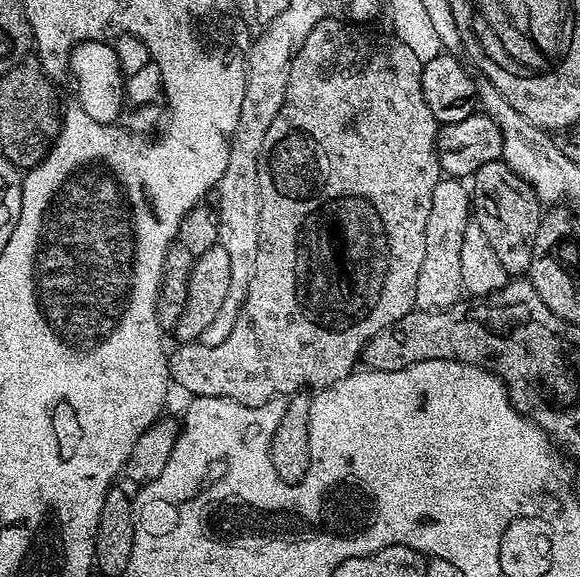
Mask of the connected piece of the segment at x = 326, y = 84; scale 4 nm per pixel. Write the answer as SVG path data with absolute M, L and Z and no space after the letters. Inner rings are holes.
M325 18L319 20L316 24L316 28L310 30L306 42L302 42L302 46L297 50L296 57L292 59L292 65L290 66L290 82L286 86L286 98L282 102L282 110L278 114L278 118L274 118L274 122L270 122L270 130L266 130L266 139L262 142L262 154L258 158L258 190L260 191L258 258L254 262L254 270L252 271L252 277L248 283L244 305L238 314L238 322L234 322L234 330L230 330L230 338L226 338L226 342L218 342L218 346L206 346L199 342L193 342L190 344L180 344L176 346L176 349L171 349L168 357L168 375L171 383L175 385L175 387L177 384L182 391L188 392L187 395L189 397L221 396L222 398L230 398L239 404L257 408L263 404L268 404L274 399L288 398L293 394L300 394L308 390L304 388L312 388L311 390L328 388L334 382L338 382L342 378L349 376L357 365L361 363L366 342L370 342L370 338L374 338L374 334L386 330L386 326L398 322L398 318L402 318L406 313L416 308L418 270L422 270L422 258L426 254L426 221L430 219L430 198L434 198L434 186L438 186L438 182L442 178L439 154L436 152L438 125L434 118L434 114L430 114L430 106L426 106L426 98L422 94L422 70L424 66L420 59L418 59L402 41L396 39L395 35L387 34L388 36L375 36L374 33L367 32L367 30L364 29L367 27L357 26L347 19L332 19L333 18Z

